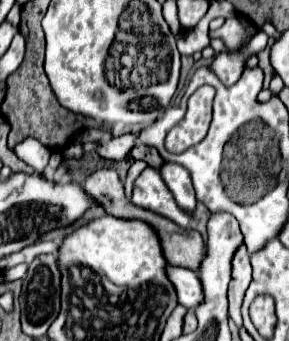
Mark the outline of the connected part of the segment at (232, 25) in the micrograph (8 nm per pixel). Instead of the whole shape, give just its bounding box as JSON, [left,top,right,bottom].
[210,17,246,49]

